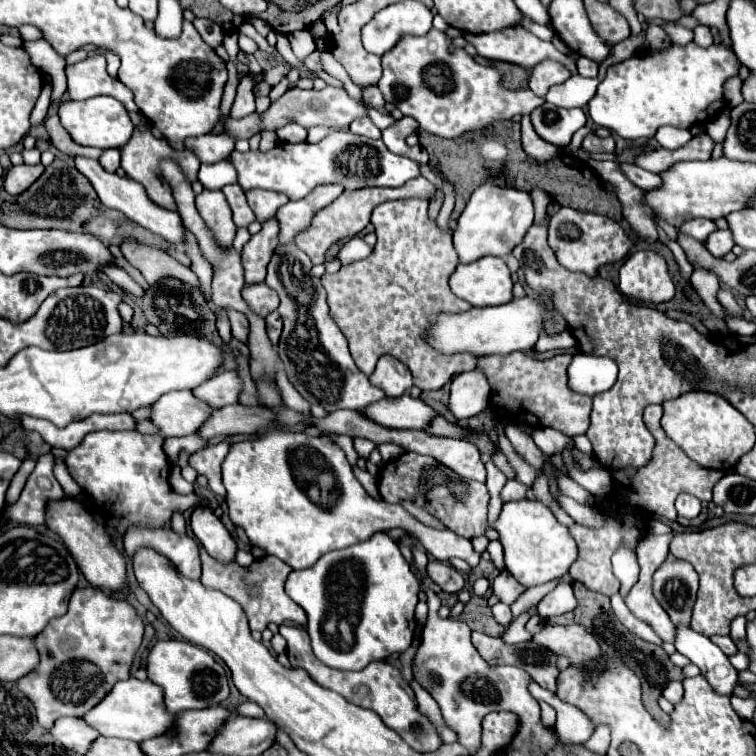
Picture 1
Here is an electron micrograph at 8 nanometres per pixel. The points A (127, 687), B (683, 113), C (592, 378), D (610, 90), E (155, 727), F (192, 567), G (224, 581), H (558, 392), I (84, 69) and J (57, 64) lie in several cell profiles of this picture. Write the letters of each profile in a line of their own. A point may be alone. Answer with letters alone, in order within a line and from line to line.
A E
B D
C
F
G
H
I
J

